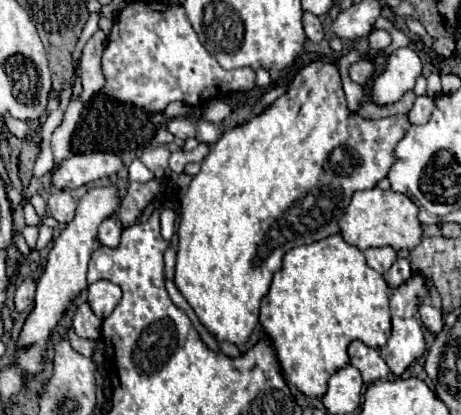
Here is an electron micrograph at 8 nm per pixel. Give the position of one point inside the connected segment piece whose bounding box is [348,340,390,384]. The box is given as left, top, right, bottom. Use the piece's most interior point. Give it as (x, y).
(367, 360)

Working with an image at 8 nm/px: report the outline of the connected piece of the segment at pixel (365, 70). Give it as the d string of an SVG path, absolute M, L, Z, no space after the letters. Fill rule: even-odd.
M358 60L348 68L348 76L356 82L356 84L366 84L374 74L374 64L368 60Z

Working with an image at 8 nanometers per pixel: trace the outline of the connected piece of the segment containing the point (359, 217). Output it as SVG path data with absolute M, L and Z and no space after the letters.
M380 188L354 192L338 224L340 224L340 234L344 242L360 250L374 248L374 246L392 246L394 250L400 250L400 248L412 250L422 236L422 224L418 222L416 204L404 194L396 194L392 190L380 190Z

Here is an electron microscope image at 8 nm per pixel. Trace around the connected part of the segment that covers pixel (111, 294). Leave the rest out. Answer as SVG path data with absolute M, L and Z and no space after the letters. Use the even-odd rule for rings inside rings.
M98 280L88 286L88 304L98 318L110 316L120 298L122 298L120 286L110 280Z

